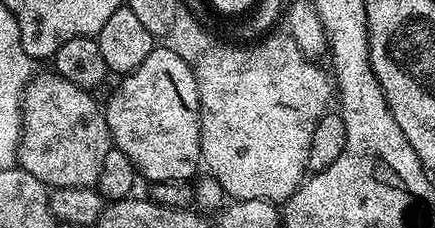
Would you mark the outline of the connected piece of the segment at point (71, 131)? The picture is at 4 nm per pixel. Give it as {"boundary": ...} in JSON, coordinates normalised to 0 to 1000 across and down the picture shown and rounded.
{"boundary":[[[110,316],[97,338],[94,325],[78,333],[48,417],[48,601],[39,623],[39,706],[46,737],[80,768],[80,785],[90,785],[106,820],[202,829],[221,816],[237,750],[237,697],[246,697],[246,662],[255,645],[234,465],[223,461],[207,395],[172,382],[172,364],[154,364],[154,346],[131,333],[129,316]]]}

